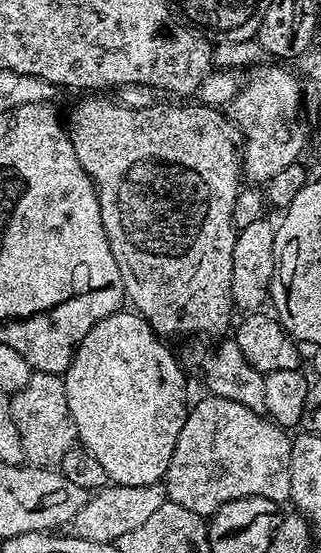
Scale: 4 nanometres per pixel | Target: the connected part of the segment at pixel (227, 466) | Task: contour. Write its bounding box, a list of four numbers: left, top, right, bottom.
[162,396,292,516]

